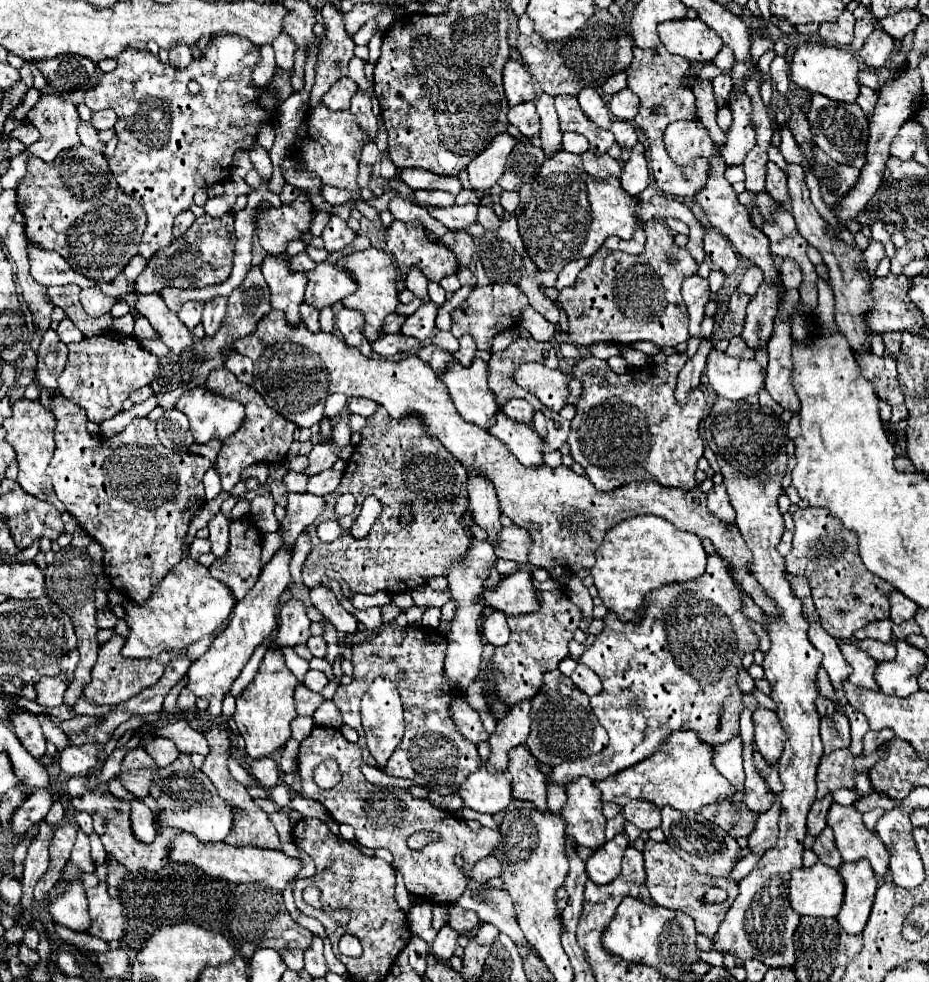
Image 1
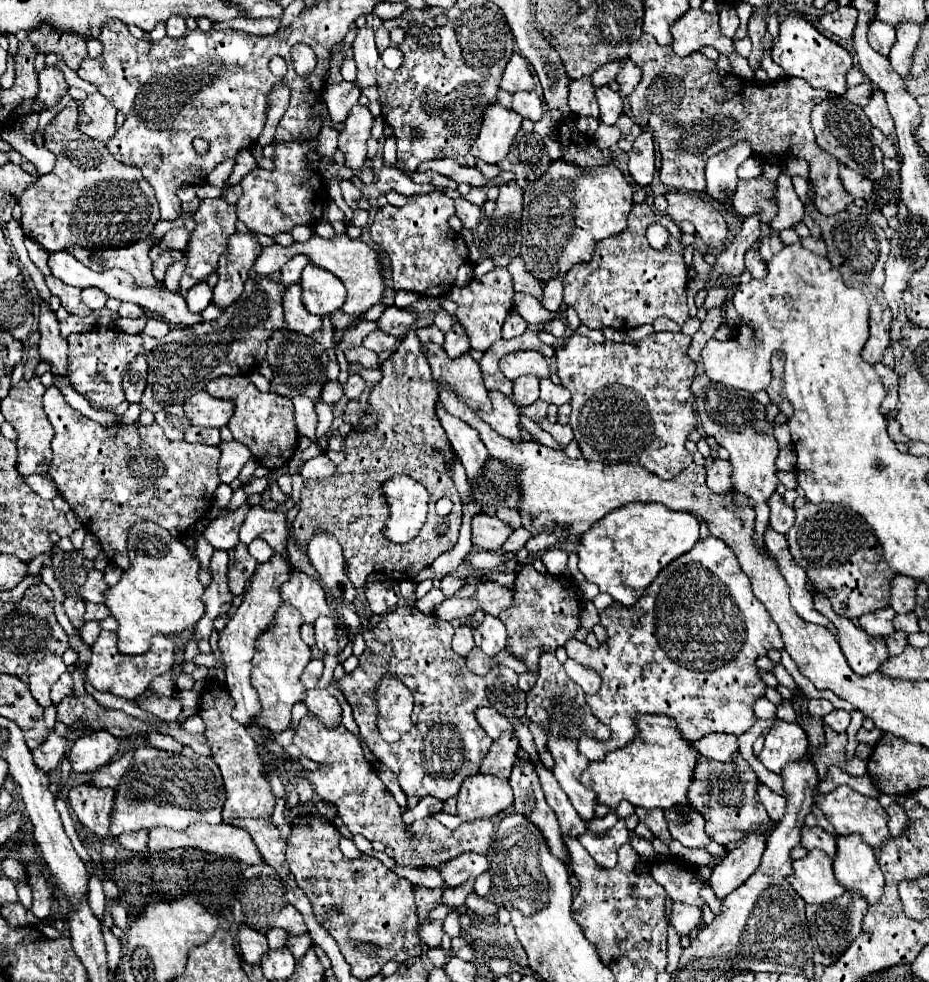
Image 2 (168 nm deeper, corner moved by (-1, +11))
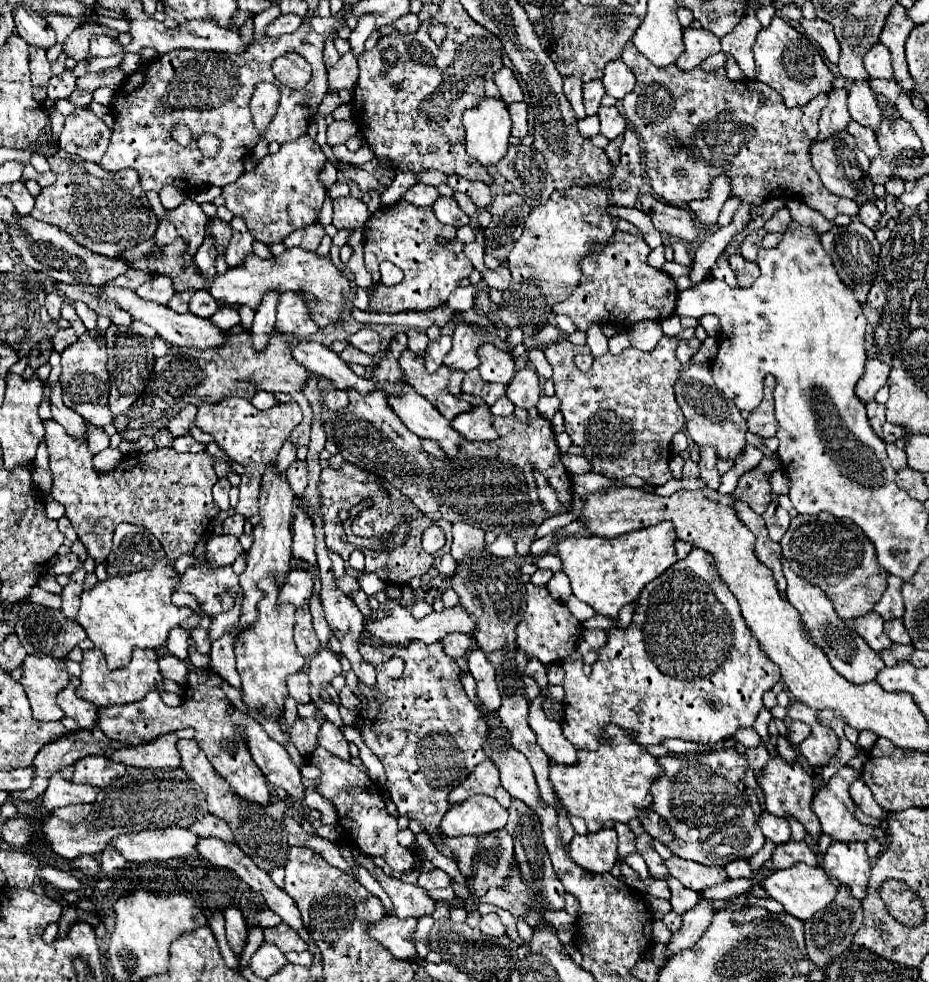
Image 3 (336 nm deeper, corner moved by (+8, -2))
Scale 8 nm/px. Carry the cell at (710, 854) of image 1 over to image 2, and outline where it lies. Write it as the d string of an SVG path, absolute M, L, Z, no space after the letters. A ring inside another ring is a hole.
M689 804L671 806L671 810L665 810L665 820L669 834L687 848L705 848L711 842L705 832L703 816Z

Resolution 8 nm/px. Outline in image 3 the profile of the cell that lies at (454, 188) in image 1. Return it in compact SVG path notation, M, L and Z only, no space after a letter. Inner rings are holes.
M450 175L446 183L448 183L454 191L466 193L478 209L488 207L490 201L492 201L490 187L488 187L486 183L482 183L482 181L468 181L468 179L462 179L462 177L458 177L458 175Z

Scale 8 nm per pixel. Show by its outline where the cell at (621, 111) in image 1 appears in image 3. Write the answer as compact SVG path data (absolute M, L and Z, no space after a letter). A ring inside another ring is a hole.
M612 61L610 65L606 65L604 69L604 77L602 77L606 95L614 97L614 99L624 99L624 95L628 95L634 89L634 73L632 69L622 61Z

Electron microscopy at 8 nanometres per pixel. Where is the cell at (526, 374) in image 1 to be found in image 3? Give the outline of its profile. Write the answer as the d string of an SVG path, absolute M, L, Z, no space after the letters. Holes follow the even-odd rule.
M486 343L478 349L480 359L480 375L488 383L504 383L508 385L516 373L516 365L510 353L494 347L492 343Z

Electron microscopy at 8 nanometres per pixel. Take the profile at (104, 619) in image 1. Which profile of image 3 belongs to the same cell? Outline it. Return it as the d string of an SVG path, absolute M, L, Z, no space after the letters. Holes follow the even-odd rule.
M28 603L18 611L14 633L20 639L22 647L28 651L28 655L38 655L38 657L46 657L46 655L66 657L82 639L86 639L86 631L76 621L64 619L60 609L50 609L36 603Z

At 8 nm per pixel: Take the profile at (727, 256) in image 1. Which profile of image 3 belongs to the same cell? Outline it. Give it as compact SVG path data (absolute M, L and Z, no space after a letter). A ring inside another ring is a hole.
M640 195L640 205L642 205L644 213L652 217L654 227L660 233L668 233L668 235L680 237L684 241L696 241L700 231L694 227L694 219L692 219L690 211L674 207L674 205L666 205L666 203L654 199L652 195Z

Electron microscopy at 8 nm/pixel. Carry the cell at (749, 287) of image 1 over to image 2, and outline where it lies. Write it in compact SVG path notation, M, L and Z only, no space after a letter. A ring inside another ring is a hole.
M751 248L751 250L745 254L745 266L747 266L747 270L753 274L755 280L763 280L765 274L767 274L767 266L763 264L761 254L759 254L757 248Z

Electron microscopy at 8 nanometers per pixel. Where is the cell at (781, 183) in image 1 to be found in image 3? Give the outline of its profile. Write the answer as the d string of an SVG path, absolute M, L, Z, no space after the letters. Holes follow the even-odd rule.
M784 207L784 209L780 209L778 213L774 213L768 221L766 221L766 225L764 225L764 229L766 231L770 231L770 233L774 233L774 231L786 231L786 227L790 225L790 221L792 221L792 217L790 217L790 213L788 213L788 209Z

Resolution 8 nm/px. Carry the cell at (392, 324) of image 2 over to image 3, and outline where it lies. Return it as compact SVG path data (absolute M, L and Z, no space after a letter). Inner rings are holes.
M368 327L360 329L354 335L348 335L346 343L360 349L362 353L368 353L368 355L376 355L380 351L380 335Z

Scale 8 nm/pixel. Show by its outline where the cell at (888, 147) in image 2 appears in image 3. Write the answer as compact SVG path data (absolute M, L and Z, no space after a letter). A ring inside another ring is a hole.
M854 119L848 123L846 127L848 133L852 133L852 137L856 139L856 147L860 151L864 151L870 159L874 159L874 155L880 153L878 149L878 143L876 143L876 137L874 137L874 131L870 131L870 127L862 127L860 123L856 123Z

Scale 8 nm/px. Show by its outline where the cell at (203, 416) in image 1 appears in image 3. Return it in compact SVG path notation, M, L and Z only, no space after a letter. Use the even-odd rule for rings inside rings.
M186 405L176 417L172 417L166 425L166 429L170 431L172 437L180 437L180 435L188 435L190 433L190 425L196 419L196 407L194 405Z

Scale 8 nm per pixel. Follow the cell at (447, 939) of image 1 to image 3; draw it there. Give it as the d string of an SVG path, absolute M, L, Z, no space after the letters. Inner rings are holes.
M384 915L384 919L372 923L368 933L374 941L386 947L396 959L414 959L416 949L410 941L410 933L416 929L416 919L398 919L394 915Z

